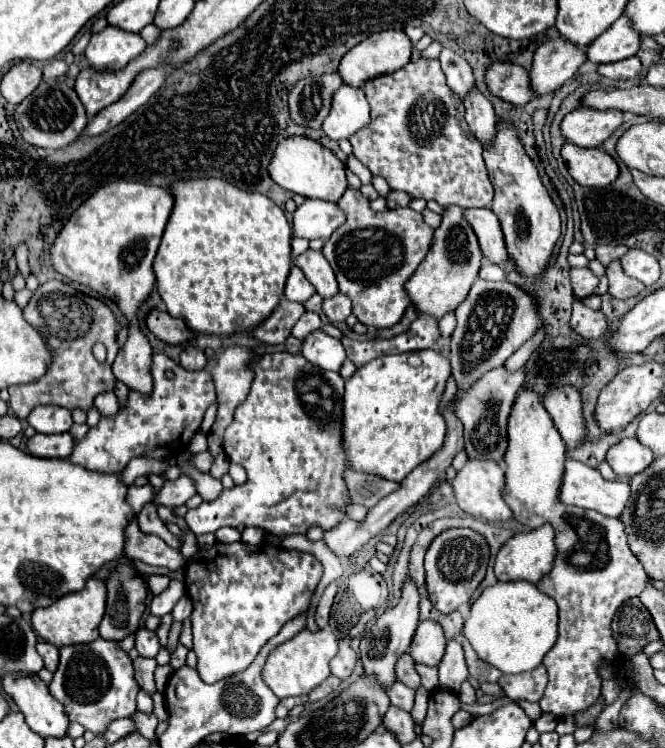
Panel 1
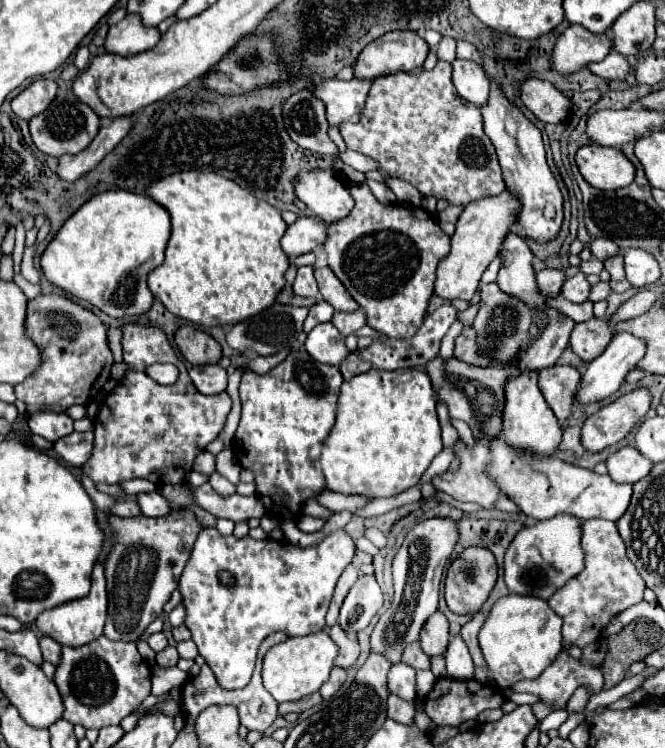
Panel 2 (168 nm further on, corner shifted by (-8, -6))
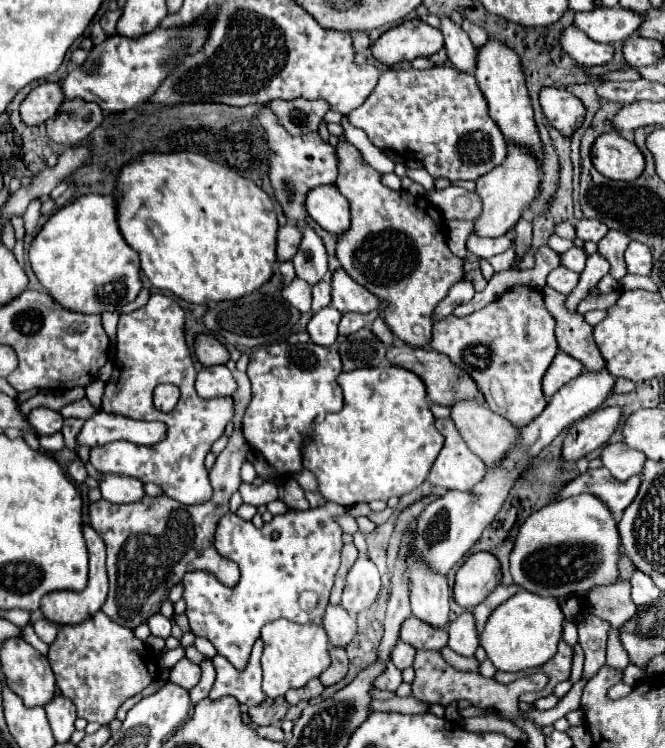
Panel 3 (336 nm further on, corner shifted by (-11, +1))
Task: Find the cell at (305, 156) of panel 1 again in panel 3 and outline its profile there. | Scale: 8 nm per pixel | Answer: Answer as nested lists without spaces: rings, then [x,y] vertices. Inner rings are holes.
[[[322,185],[308,193],[308,215],[328,233],[340,237],[350,227],[350,205],[334,185]]]

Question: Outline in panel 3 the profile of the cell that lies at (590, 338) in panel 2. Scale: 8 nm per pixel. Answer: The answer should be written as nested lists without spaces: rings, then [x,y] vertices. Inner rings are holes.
[[[550,287],[542,289],[544,305],[552,313],[556,321],[556,339],[558,347],[572,355],[574,359],[582,361],[586,371],[600,371],[604,369],[604,361],[596,343],[592,339],[592,327],[584,321],[578,311],[564,309],[564,295],[552,291]]]

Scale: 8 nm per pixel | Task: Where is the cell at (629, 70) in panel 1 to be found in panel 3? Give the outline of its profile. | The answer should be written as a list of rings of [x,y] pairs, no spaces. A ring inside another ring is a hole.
[[[570,25],[560,35],[560,47],[564,53],[568,53],[576,63],[582,65],[606,65],[614,57],[614,49],[608,43],[596,43],[594,39],[588,39],[576,25]]]

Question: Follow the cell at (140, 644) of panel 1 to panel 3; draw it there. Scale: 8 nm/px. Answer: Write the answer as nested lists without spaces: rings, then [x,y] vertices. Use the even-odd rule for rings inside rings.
[[[156,613],[156,615],[152,615],[148,621],[148,627],[150,627],[150,631],[152,631],[152,635],[156,635],[156,637],[162,637],[162,639],[168,639],[170,637],[170,619],[168,617],[164,617],[162,613]]]

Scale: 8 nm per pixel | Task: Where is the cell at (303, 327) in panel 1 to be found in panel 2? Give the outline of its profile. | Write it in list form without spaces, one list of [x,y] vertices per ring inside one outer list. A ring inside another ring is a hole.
[[[317,302],[313,308],[309,308],[309,316],[305,320],[305,326],[303,326],[303,332],[309,334],[317,324],[323,324],[323,322],[331,322],[331,316],[333,316],[333,308],[327,304],[327,302]]]

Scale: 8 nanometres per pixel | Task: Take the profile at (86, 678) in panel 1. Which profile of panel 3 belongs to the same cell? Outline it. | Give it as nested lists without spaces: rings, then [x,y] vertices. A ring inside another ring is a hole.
[[[98,611],[94,619],[88,619],[88,623],[60,625],[58,637],[50,645],[48,661],[56,677],[56,687],[74,701],[78,717],[100,725],[114,721],[118,707],[146,689],[154,681],[156,671],[156,667],[150,665],[154,657],[146,645],[136,639],[130,629],[110,621],[102,611]]]

